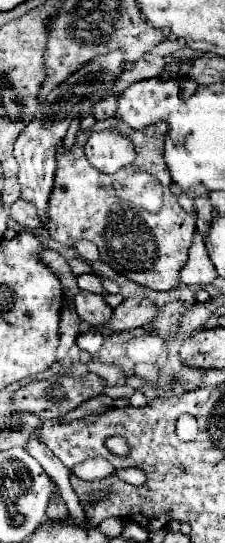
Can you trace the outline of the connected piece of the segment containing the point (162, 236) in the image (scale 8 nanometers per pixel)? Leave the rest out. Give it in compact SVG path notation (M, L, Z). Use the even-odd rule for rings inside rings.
M157 124L155 128L147 132L125 130L129 140L135 144L137 158L133 164L121 168L115 174L103 174L97 168L93 168L87 162L83 154L83 146L79 142L75 142L69 152L59 148L55 186L53 186L51 200L49 200L49 216L51 216L49 234L57 242L67 244L67 246L77 244L79 240L93 242L99 248L101 260L105 264L109 264L115 272L127 276L129 280L143 284L147 288L153 288L153 290L171 290L181 284L179 272L189 258L189 248L195 236L195 214L189 214L179 206L175 194L171 192L169 172L161 158L161 142L163 142L165 130L167 130L165 124ZM137 174L143 174L143 194L129 194L127 188L131 190L131 178Z

